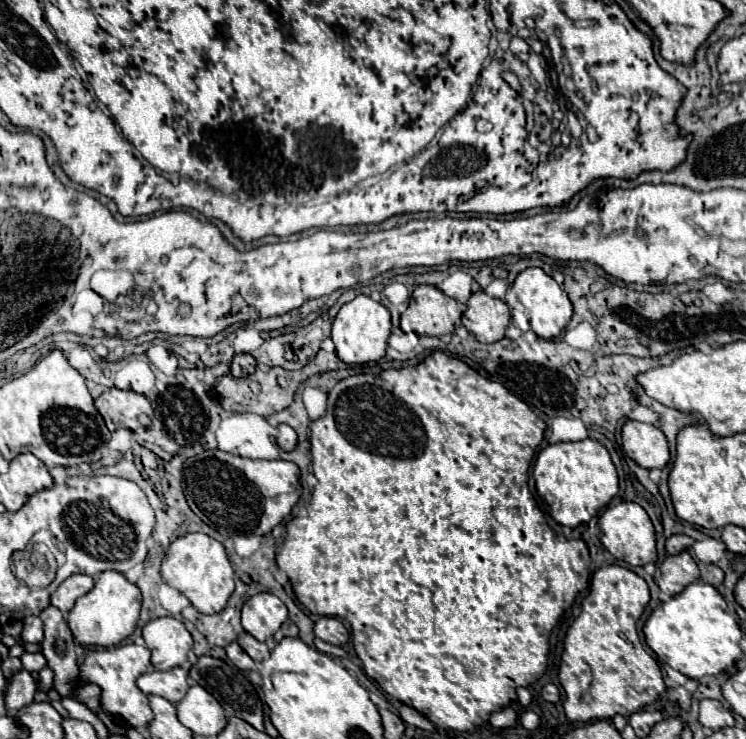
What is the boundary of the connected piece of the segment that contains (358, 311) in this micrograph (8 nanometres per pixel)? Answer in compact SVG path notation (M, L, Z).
M357 295L351 303L345 303L331 329L331 339L335 343L335 351L343 363L349 365L363 365L369 361L379 361L385 357L387 349L387 339L391 333L391 315L389 309L377 301L373 301L367 295Z

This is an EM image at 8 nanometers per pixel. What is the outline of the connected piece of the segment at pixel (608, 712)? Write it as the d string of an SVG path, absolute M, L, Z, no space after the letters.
M621 565L599 567L581 601L581 613L565 637L559 681L567 695L563 709L569 723L611 719L621 713L629 717L665 693L657 661L643 649L637 633L637 619L649 603L645 579Z

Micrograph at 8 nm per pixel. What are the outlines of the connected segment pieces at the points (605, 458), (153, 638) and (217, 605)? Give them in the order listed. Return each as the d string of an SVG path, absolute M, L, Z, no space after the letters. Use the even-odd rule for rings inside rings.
M593 439L577 441L577 443L555 443L547 445L539 451L533 477L537 483L537 493L549 505L551 517L559 525L577 527L581 523L591 521L601 509L609 505L609 501L619 491L617 469L611 463L609 451Z
M159 617L143 627L143 639L151 651L151 663L157 671L169 671L187 661L193 639L185 625L175 617Z
M189 533L175 539L163 559L161 575L167 585L181 591L197 611L207 615L223 611L231 593L235 591L235 583L233 583L235 573L227 559L225 547L217 539L205 533Z

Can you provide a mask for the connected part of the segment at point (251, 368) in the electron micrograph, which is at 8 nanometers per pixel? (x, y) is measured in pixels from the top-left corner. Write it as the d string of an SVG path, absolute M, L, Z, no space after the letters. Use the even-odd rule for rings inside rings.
M239 353L231 359L231 375L233 377L249 377L255 373L255 365L257 361L253 359L253 355L247 355L247 353Z

